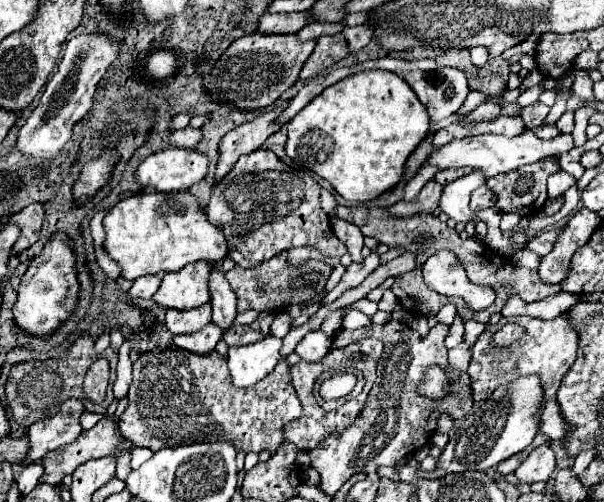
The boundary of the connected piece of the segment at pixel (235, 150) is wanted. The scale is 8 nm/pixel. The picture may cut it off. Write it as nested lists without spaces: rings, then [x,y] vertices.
[[[287,102],[275,106],[273,110],[253,118],[251,122],[241,124],[239,128],[231,130],[229,134],[223,136],[221,146],[219,146],[219,164],[217,164],[217,174],[215,174],[215,182],[219,184],[221,178],[235,166],[235,162],[239,160],[239,156],[243,154],[251,154],[257,148],[261,148],[261,144],[275,132],[279,132],[283,128],[283,122],[277,122],[279,114],[287,108]]]

